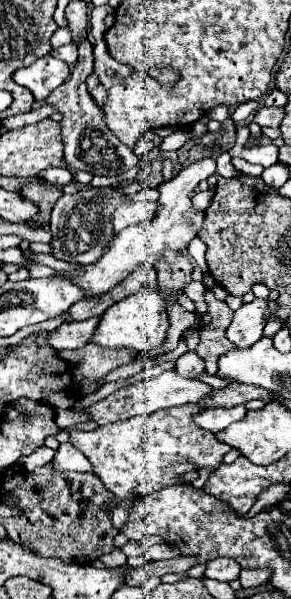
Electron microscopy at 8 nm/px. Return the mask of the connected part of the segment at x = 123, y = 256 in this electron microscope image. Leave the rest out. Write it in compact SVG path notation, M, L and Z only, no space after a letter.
M204 156L204 158L188 164L186 168L182 168L170 182L162 182L158 186L162 212L158 212L158 216L154 220L148 220L148 222L136 224L134 228L116 232L110 250L96 264L82 266L78 272L70 272L66 276L70 276L72 282L76 282L78 286L82 286L86 290L86 296L98 296L98 294L110 290L112 286L116 286L128 274L132 274L140 264L156 266L160 260L164 260L166 250L182 254L186 250L188 242L202 230L202 222L204 222L204 214L196 212L190 202L190 192L198 186L198 182L206 180L214 172L216 172L216 158Z

